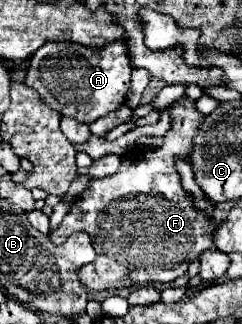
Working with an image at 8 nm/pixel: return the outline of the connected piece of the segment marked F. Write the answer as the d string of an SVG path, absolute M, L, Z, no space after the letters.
M183 97L171 105L173 113L173 127L165 135L165 143L159 149L149 149L135 153L121 161L115 175L93 179L89 187L81 193L81 197L71 205L69 213L65 215L61 227L53 231L49 237L53 243L63 243L73 231L85 231L93 239L93 247L97 251L97 259L77 271L77 277L81 285L85 285L91 291L105 291L105 289L123 289L131 285L143 285L143 283L167 283L175 281L177 277L187 273L187 267L193 259L197 259L203 251L213 247L213 231L211 219L207 219L201 211L197 211L187 197L187 193L181 189L179 173L175 171L175 157L187 159L191 155L191 141L205 119L201 113L195 111L193 99Z

